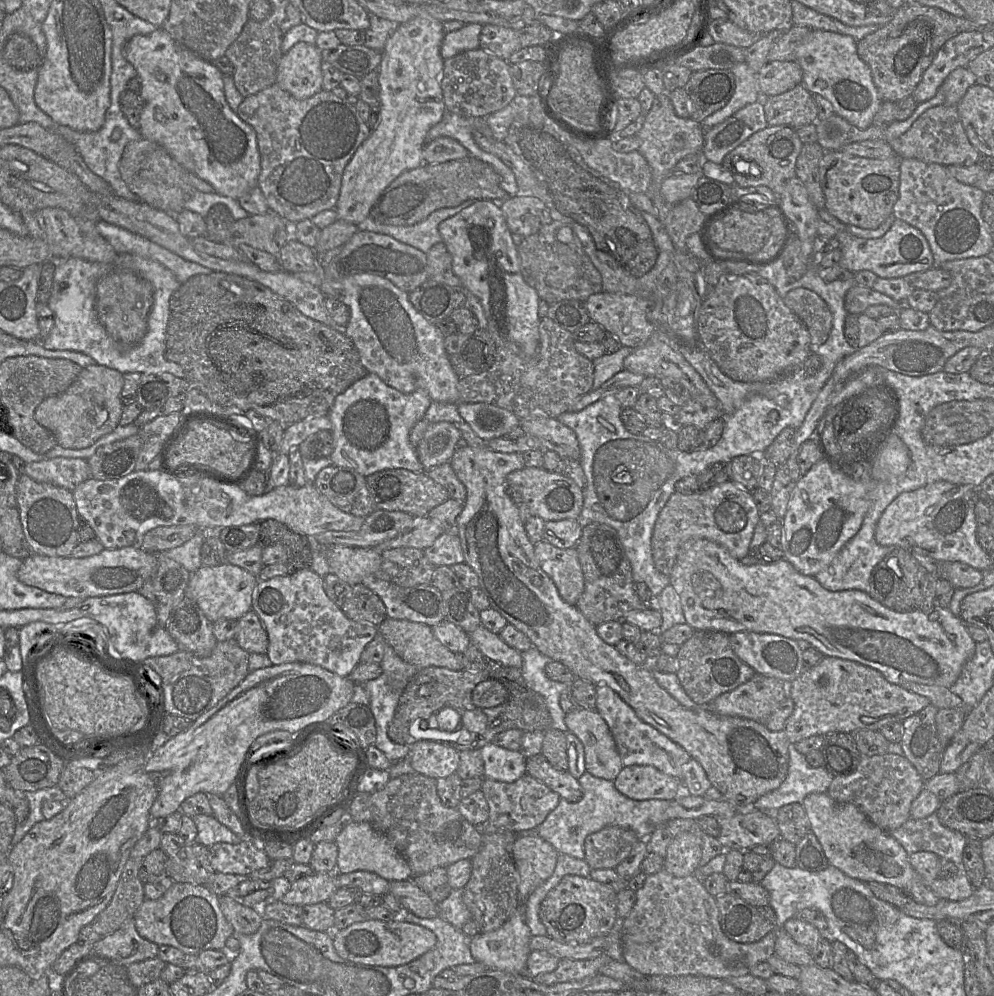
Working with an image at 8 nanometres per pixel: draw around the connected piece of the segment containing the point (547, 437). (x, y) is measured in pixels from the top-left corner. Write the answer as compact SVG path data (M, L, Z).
M557 418L521 419L520 426L525 434L540 440L541 450L554 451L562 459L579 461L581 450L575 432Z

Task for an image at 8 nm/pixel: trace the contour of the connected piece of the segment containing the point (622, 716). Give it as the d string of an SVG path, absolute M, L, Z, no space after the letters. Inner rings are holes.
M607 685L596 686L596 710L607 723L622 764L625 767L650 765L667 775L681 780L683 765L692 758L689 753L656 728L643 722L635 711Z

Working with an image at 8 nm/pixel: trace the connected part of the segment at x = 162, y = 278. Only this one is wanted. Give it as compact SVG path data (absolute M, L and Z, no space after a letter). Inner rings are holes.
M118 254L111 264L91 262L71 257L56 262L48 306L54 314L54 327L43 339L42 346L48 350L71 350L90 356L97 364L112 368L121 374L171 373L185 378L183 368L165 357L166 331L170 317L171 295L181 285L173 272L159 262L133 254ZM116 269L130 269L146 279L153 287L153 305L148 317L148 328L137 345L123 345L115 341L100 323L95 310L97 282Z

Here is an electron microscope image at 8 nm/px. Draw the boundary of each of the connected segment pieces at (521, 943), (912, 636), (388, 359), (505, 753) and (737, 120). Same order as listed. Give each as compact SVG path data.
M521 903L500 928L472 937L469 948L476 962L488 969L524 975L531 953L531 937Z
M706 539L691 540L683 545L669 579L670 585L680 597L686 623L695 631L717 631L728 635L736 632L768 633L795 641L805 640L824 656L871 667L879 671L888 682L901 687L915 682L950 688L976 648L976 642L967 632L967 625L948 607L896 612L863 591L826 590L814 577L801 574L785 559L769 564L744 565L724 547Z
M323 269L293 275L349 307L349 321L341 329L355 344L368 373L376 374L384 383L405 394L424 389L432 401L461 402L460 378L445 351L444 336L414 308L407 292L388 279L373 274L355 274L337 281L326 280Z
M494 743L486 744L481 750L484 777L499 782L512 783L526 774L526 757Z
M762 99L746 105L720 124L706 130L704 159L722 164L730 151L767 126Z

